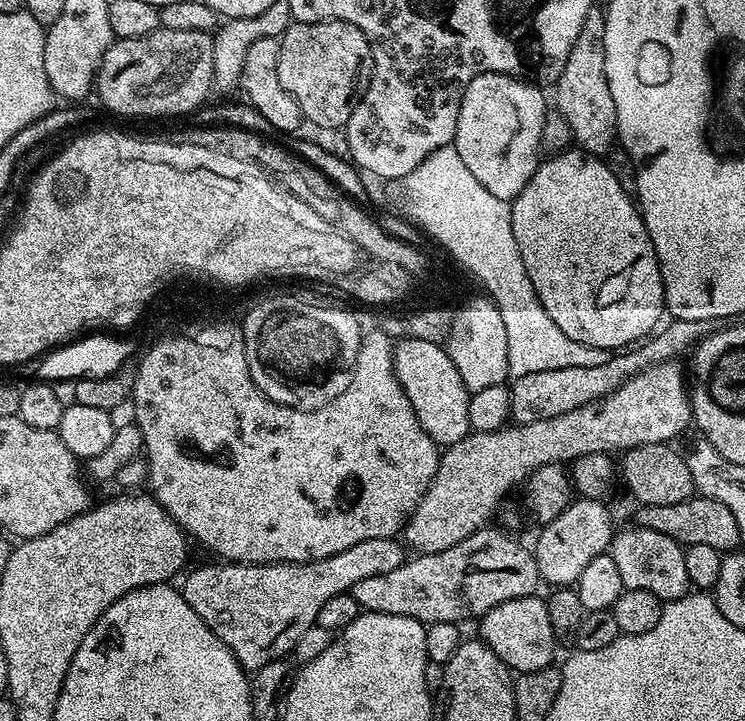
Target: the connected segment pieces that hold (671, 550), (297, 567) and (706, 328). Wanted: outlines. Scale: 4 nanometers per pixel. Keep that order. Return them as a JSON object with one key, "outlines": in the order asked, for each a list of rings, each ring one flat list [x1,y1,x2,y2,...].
{"outlines":[[[631,527,625,532,617,531,610,545,610,555,618,565,618,574,622,574,625,589,646,590,662,602,680,600,689,595,692,583,690,574,686,574,686,558,682,545,666,534,658,534,658,530]],[[387,536,386,538,370,538,366,542,360,542,358,546,352,546,350,550,346,550,342,554,336,554,325,560,316,560,312,564,238,564,235,562,216,562,216,565,213,567,198,568,190,573,184,580,182,591,186,602,190,602,194,614,198,614,198,618,202,618,202,622,206,622,206,626,210,626,213,634,232,651,234,658,240,664,241,668,244,669,245,673,255,674,258,669,275,660,285,659,291,653,295,644,302,638,302,634,305,634,306,630,310,630,315,625,318,612,322,610,322,606,330,598,334,598,334,594,342,594,351,590,354,582,362,582,362,578,374,578,378,574,390,574,390,570,398,570,406,561,406,554,404,552,406,553,405,545,399,539]],[[718,318,709,320,673,319,668,323,665,323,651,338,633,347,627,354,613,355,616,356,613,360,608,358,590,367,563,367,562,370,538,371,517,377,511,385,511,419,516,424,529,424,532,421,545,420,576,408,583,408,590,403,597,403,614,390,629,383,645,368,654,366,663,360,681,357,682,352,687,353,689,349,705,340,710,334,721,332,726,327,725,321]]]}

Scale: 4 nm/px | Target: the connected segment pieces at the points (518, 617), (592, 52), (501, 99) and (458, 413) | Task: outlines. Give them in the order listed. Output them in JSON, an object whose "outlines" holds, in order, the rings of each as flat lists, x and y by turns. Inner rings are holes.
{"outlines":[[[539,595,523,596,502,602,479,617,479,639,488,645,501,662,513,673,533,672,549,667,553,663,558,641,550,624,547,606]],[[594,6,582,22,582,34,566,58,566,66,560,79,554,85,556,91,555,111,569,127,569,137,576,139,575,147,591,155,607,157,612,143,618,140,616,131,616,107,610,94,610,82,606,78,606,54,604,53,604,35,606,34,606,12,603,7]],[[479,72,460,99,454,146,470,174,494,198,515,200,542,163,540,140,545,139,544,118,550,104,539,91,543,92,524,78,507,76,505,72]],[[401,339,394,348,396,376,400,380,406,398,410,398,410,406,426,434,438,446,457,444,464,436,469,435,468,426,468,387,462,382,462,374,458,374,458,366,448,357,447,351,437,341]]]}

